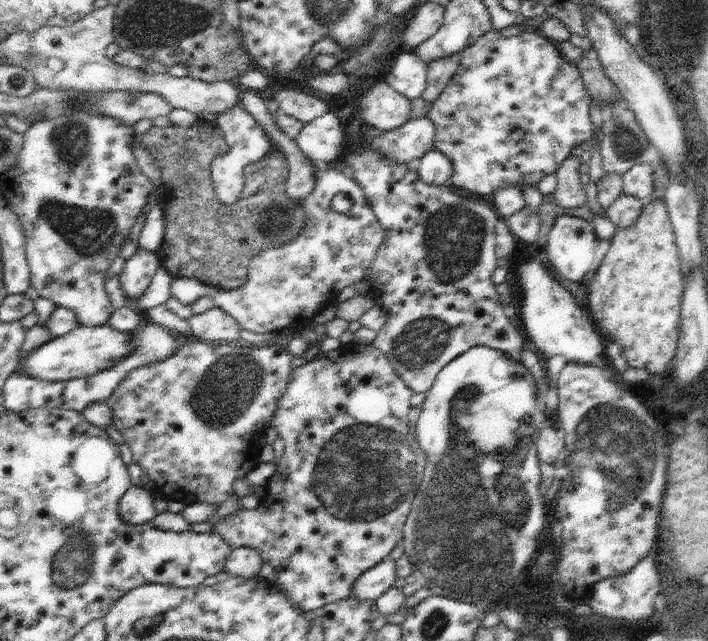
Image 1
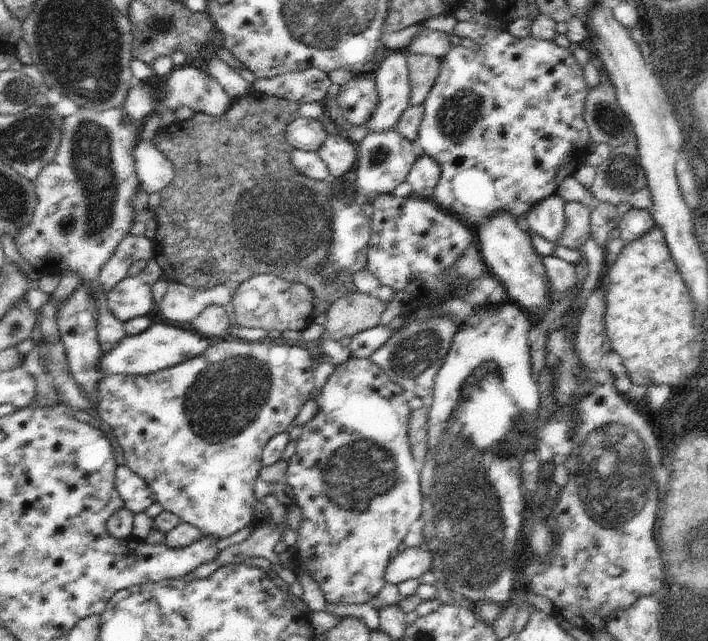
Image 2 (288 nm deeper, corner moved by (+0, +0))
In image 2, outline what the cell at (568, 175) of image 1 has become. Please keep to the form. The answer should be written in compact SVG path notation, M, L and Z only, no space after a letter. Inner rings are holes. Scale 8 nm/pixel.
M567 202L565 204L565 230L559 246L575 248L581 252L581 246L591 236L591 210L581 202Z

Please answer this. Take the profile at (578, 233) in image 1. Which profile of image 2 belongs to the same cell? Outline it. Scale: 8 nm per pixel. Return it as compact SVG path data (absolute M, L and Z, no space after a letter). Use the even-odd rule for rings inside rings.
M549 196L523 216L523 226L543 236L547 242L557 244L565 230L565 204L567 202L561 196Z

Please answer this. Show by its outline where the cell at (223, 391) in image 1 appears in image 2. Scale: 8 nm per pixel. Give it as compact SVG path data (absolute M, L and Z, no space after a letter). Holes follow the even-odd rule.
M225 338L171 368L147 376L113 374L101 378L95 392L95 412L97 420L111 428L113 438L123 450L127 470L145 480L161 510L171 512L183 524L191 524L203 536L223 540L253 524L251 508L257 502L253 484L263 468L263 448L273 436L289 432L301 406L313 398L319 376L321 372L313 370L313 358L299 344Z

